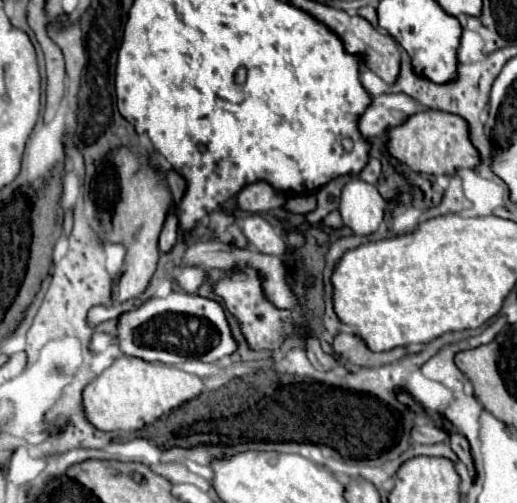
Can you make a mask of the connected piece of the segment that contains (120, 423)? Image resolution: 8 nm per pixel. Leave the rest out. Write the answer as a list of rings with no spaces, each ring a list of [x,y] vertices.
[[[121,357],[83,391],[83,405],[87,419],[101,431],[139,431],[145,425],[167,417],[183,403],[195,399],[205,381],[197,375],[185,373],[173,365],[147,363],[137,357]]]

